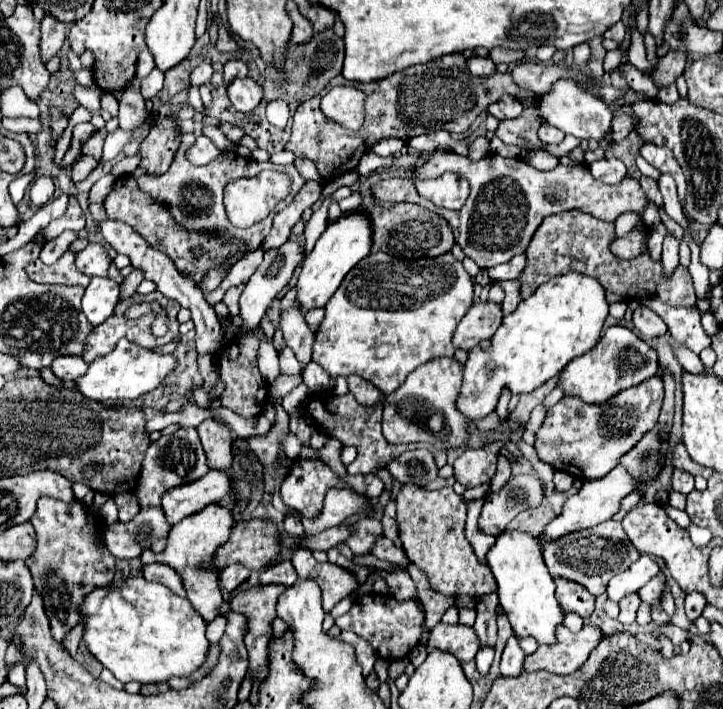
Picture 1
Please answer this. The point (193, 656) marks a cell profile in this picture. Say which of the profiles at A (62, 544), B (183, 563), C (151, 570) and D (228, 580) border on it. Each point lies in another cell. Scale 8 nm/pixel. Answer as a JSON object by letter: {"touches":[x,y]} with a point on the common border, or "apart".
{"A":{"touches":[89,593]},"B":{"touches":[196,609]},"C":{"touches":[163,585]},"D":"apart"}

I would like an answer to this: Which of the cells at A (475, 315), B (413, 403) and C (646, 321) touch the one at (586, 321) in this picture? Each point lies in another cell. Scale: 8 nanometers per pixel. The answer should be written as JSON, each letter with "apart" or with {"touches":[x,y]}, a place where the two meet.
{"A":{"touches":[497,328]},"B":{"touches":[459,396]},"C":"apart"}

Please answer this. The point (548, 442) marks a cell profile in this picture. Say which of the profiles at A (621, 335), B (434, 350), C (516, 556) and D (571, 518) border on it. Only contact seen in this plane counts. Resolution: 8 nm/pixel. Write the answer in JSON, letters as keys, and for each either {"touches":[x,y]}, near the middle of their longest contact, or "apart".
{"A":{"touches":[613,396]},"B":"apart","C":"apart","D":{"touches":[600,477]}}

